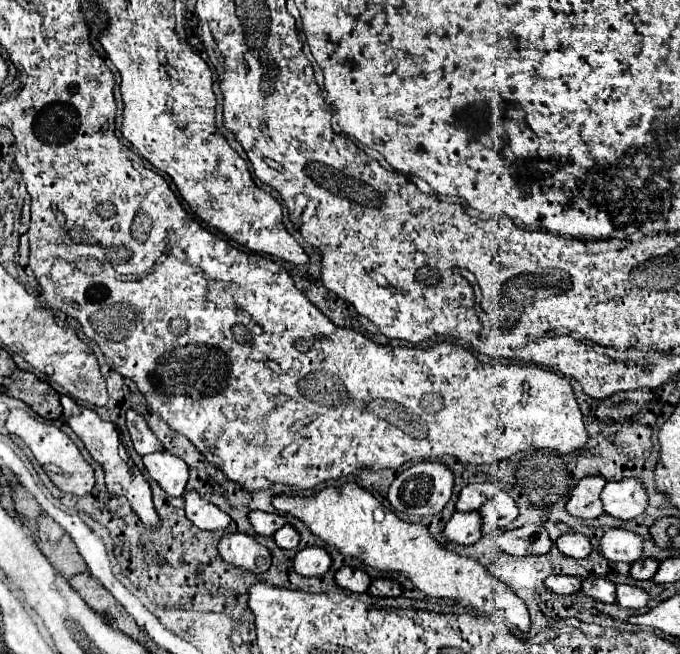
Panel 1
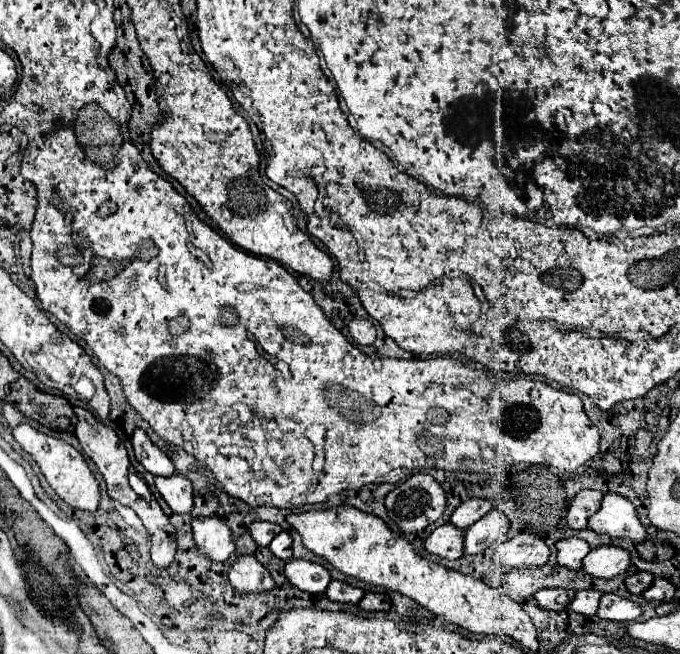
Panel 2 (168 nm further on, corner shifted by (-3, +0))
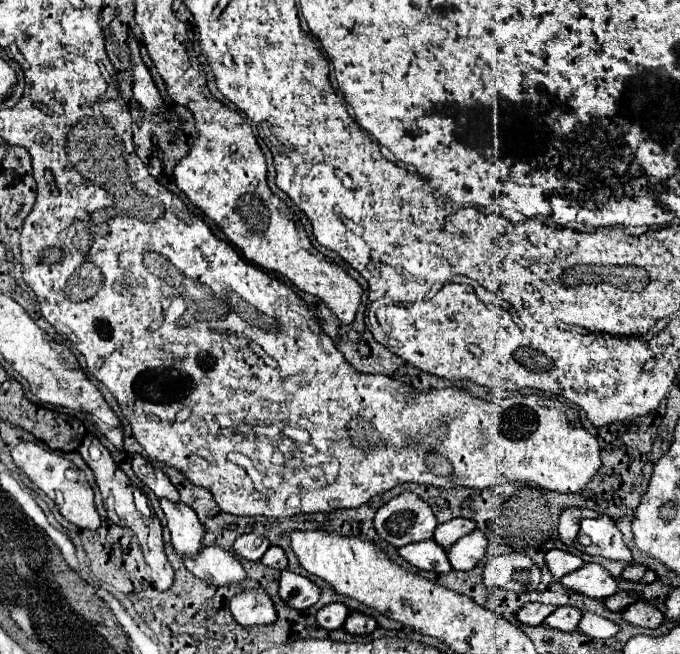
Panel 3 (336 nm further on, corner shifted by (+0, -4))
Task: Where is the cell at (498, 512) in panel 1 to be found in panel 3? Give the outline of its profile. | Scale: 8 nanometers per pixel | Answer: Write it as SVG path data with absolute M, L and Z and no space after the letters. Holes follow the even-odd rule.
M473 530L471 534L459 538L449 550L449 562L455 570L471 570L475 568L475 564L485 556L485 550L487 550L487 536L485 532L481 530Z

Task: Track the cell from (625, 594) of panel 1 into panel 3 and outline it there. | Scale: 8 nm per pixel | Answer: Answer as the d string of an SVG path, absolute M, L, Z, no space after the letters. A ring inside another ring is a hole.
M585 612L577 630L583 632L585 636L589 636L589 638L611 638L619 632L619 624L615 624L609 618L603 618L599 614Z

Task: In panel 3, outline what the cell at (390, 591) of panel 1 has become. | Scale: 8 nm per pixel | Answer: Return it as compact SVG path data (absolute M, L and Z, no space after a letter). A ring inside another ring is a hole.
M349 612L347 620L343 624L343 628L351 634L369 634L369 632L375 630L375 626L377 626L375 618L367 616L363 612Z

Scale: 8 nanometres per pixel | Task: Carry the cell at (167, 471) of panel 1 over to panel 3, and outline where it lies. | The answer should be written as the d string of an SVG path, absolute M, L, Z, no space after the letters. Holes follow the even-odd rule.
M161 500L161 508L167 518L167 526L171 530L171 540L179 556L195 556L201 548L201 540L205 534L203 524L199 522L193 508L187 504L171 504L171 500Z

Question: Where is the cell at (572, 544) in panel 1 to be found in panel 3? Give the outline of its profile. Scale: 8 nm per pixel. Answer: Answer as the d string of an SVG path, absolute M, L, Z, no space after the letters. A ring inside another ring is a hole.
M559 548L549 550L547 556L545 556L545 560L547 560L547 566L549 566L551 574L553 574L557 580L563 578L565 574L573 572L573 570L579 570L579 568L585 564L585 562L581 560L581 556L571 554L571 552L567 552L567 550L559 550Z

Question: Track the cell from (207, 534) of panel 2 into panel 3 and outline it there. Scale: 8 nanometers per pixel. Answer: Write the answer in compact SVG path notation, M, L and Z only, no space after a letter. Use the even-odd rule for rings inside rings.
M203 546L203 552L199 552L195 560L185 560L183 564L197 578L215 586L225 586L245 578L245 570L239 560L221 546Z

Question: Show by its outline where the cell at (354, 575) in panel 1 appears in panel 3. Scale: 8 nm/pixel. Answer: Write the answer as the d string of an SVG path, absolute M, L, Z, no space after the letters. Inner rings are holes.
M331 602L331 604L325 604L325 606L317 612L317 622L319 622L319 626L325 628L325 630L343 628L347 614L349 614L349 610L347 610L345 604L341 604L341 602Z

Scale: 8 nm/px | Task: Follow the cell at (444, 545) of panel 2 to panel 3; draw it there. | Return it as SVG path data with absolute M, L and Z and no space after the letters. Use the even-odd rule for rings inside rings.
M425 540L419 544L407 544L399 548L399 554L413 566L431 572L449 572L451 564L447 560L447 550L439 548L435 540Z

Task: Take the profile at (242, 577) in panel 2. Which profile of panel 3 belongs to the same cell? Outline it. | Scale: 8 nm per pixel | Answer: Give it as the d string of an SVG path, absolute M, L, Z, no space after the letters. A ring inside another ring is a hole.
M249 588L235 594L229 602L233 618L241 626L255 626L255 624L271 624L277 620L273 602L263 588Z

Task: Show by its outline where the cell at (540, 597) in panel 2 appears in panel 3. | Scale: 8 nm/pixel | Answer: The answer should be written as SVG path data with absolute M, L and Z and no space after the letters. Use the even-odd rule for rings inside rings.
M527 602L519 612L517 612L517 620L523 624L541 624L541 620L545 620L551 612L555 612L557 606L553 604L539 604L539 602Z

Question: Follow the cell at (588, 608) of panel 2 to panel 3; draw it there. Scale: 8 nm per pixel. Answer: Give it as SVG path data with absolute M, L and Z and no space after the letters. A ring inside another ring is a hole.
M559 606L553 614L549 614L543 624L551 626L555 630L563 630L563 632L571 632L577 628L579 624L579 616L583 616L583 612L577 606Z

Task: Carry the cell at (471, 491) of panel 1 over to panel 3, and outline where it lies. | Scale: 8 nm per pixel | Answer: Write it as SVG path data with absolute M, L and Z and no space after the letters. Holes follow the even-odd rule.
M453 518L445 524L439 524L435 528L435 536L433 540L439 542L443 548L449 548L451 544L455 544L461 536L473 532L477 528L477 522L475 520L469 520L469 518Z

